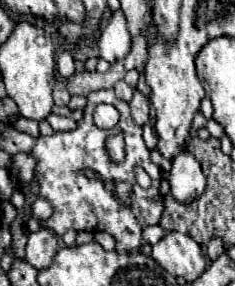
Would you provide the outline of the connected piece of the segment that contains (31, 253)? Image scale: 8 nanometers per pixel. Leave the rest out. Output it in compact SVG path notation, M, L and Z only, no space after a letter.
M42 228L28 236L26 244L26 262L32 264L36 270L44 270L52 264L52 258L58 250L58 238L52 230Z

